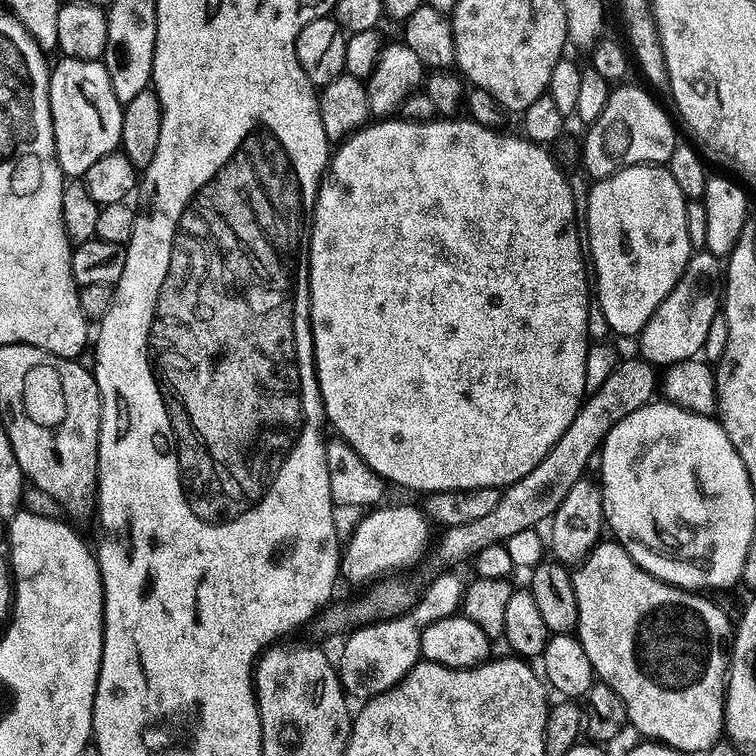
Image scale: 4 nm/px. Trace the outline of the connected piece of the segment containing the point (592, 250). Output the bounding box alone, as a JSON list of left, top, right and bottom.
[586,164,694,338]

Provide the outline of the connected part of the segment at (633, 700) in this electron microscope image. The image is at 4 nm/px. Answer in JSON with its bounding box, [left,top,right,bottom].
[572,538,734,754]

